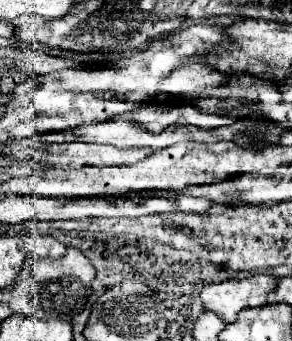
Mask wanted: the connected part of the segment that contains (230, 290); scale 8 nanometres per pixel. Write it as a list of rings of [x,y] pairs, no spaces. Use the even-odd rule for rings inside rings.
[[[250,276],[244,280],[226,280],[220,284],[210,284],[202,290],[200,300],[204,302],[204,310],[216,312],[220,316],[224,316],[224,320],[230,324],[236,320],[236,314],[244,308],[250,306],[266,306],[268,300],[266,296],[276,288],[276,278],[274,276]]]

